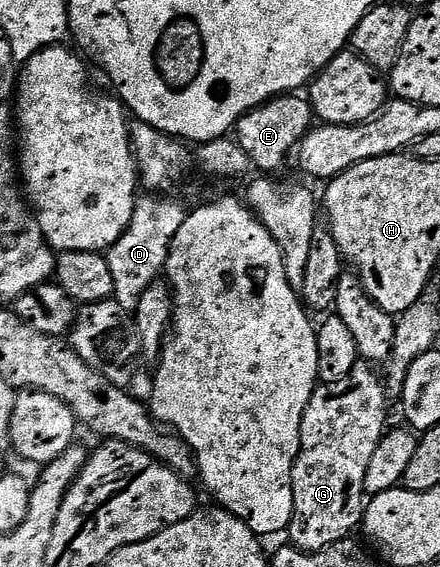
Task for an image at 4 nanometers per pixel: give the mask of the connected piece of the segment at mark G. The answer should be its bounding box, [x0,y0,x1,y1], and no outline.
[287,369,389,551]

